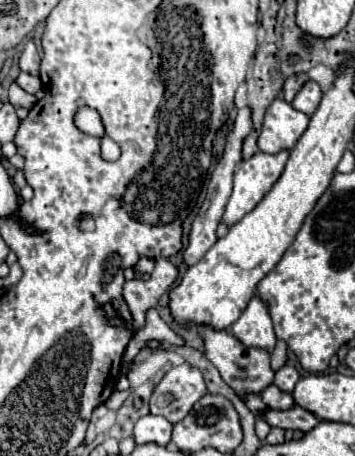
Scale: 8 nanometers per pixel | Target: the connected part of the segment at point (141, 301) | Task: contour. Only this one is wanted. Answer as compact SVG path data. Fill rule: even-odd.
M159 258L155 262L155 270L149 280L135 278L131 282L125 282L123 298L125 298L125 302L133 314L133 320L139 328L145 326L147 312L157 306L159 298L165 292L169 292L169 288L177 280L177 276L179 276L177 266L167 258Z

